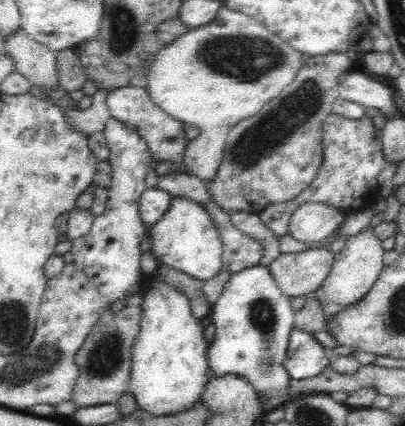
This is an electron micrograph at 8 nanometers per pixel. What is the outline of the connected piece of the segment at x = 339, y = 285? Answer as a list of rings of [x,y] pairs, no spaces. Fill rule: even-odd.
[[[367,225],[356,235],[349,236],[345,247],[336,252],[333,268],[331,268],[325,283],[314,293],[323,303],[326,318],[332,317],[337,311],[359,301],[377,281],[379,273],[384,267],[385,249],[381,245],[381,238],[373,228],[374,226]]]

